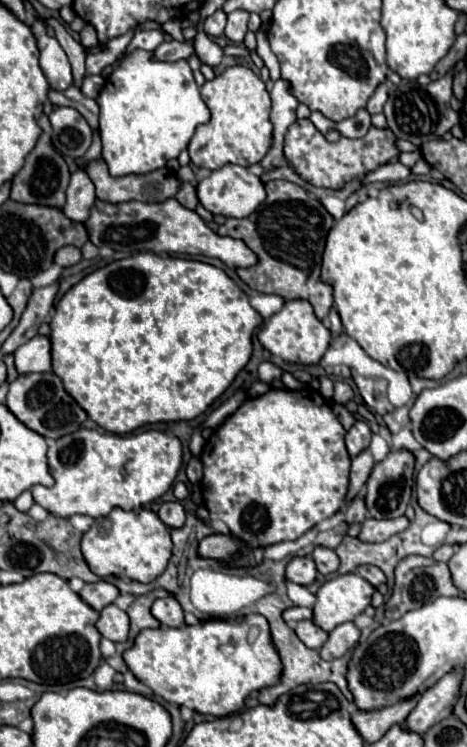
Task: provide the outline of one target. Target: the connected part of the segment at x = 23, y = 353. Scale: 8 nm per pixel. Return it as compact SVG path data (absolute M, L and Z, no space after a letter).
M33 337L15 351L15 369L19 373L47 373L51 371L51 343L47 337Z

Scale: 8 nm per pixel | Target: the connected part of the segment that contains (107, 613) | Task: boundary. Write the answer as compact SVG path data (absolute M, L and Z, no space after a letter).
M107 605L99 613L99 621L95 623L95 627L97 627L97 631L105 639L111 639L113 643L127 641L127 635L129 635L129 617L119 607Z

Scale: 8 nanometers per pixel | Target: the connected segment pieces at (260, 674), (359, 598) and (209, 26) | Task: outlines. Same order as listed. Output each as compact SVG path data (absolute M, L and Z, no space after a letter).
M247 615L241 619L209 619L197 625L185 625L177 629L143 629L135 637L133 647L123 651L123 659L129 671L167 703L189 707L197 713L215 717L225 717L239 711L251 691L259 691L267 685L277 683L281 673L281 661L269 639L269 625L263 615Z
M357 573L337 575L335 579L323 583L315 595L313 621L323 631L333 631L345 621L353 621L355 615L371 603L375 587L371 587Z
M217 9L211 17L205 19L203 29L205 29L207 35L217 37L217 35L223 35L223 31L225 31L225 23L227 23L227 13L225 13L223 9Z

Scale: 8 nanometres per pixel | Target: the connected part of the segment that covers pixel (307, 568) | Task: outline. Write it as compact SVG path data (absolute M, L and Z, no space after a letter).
M293 557L287 563L285 575L289 581L293 581L297 585L309 585L317 577L317 567L315 567L311 557Z

